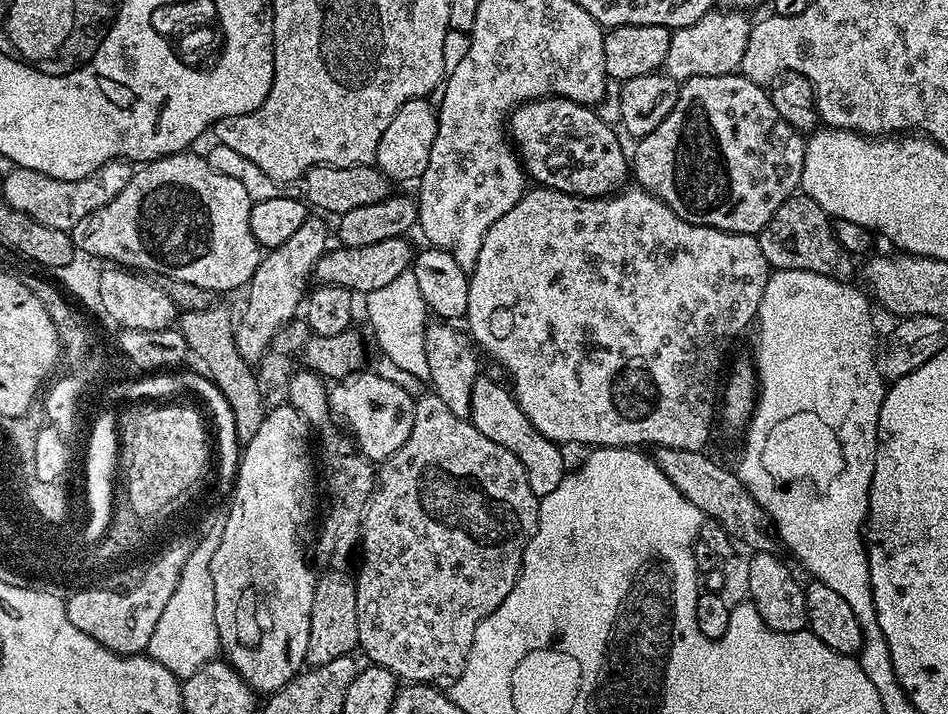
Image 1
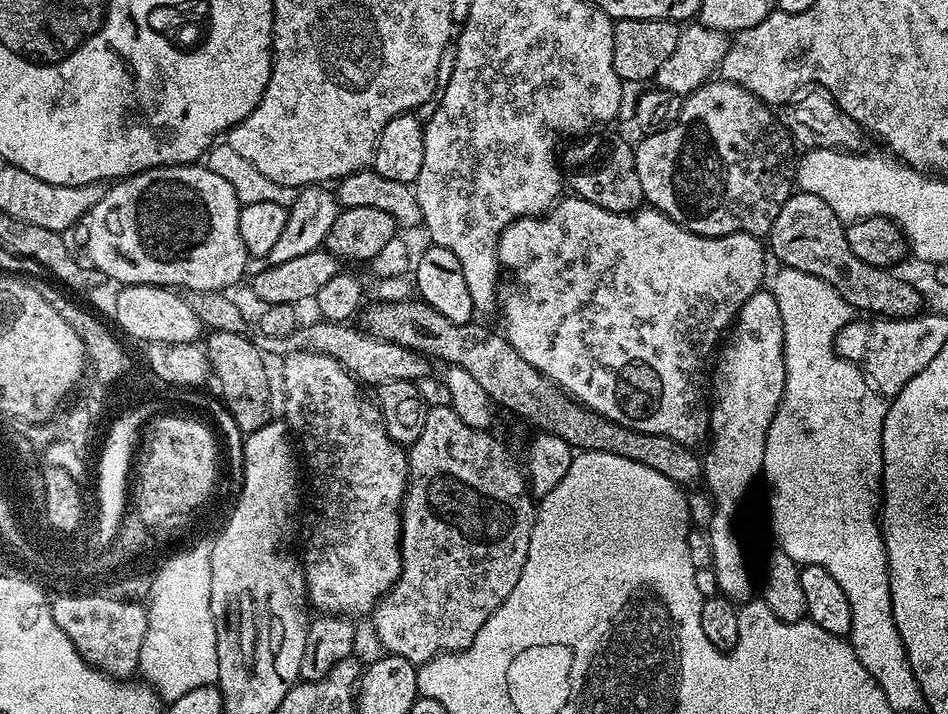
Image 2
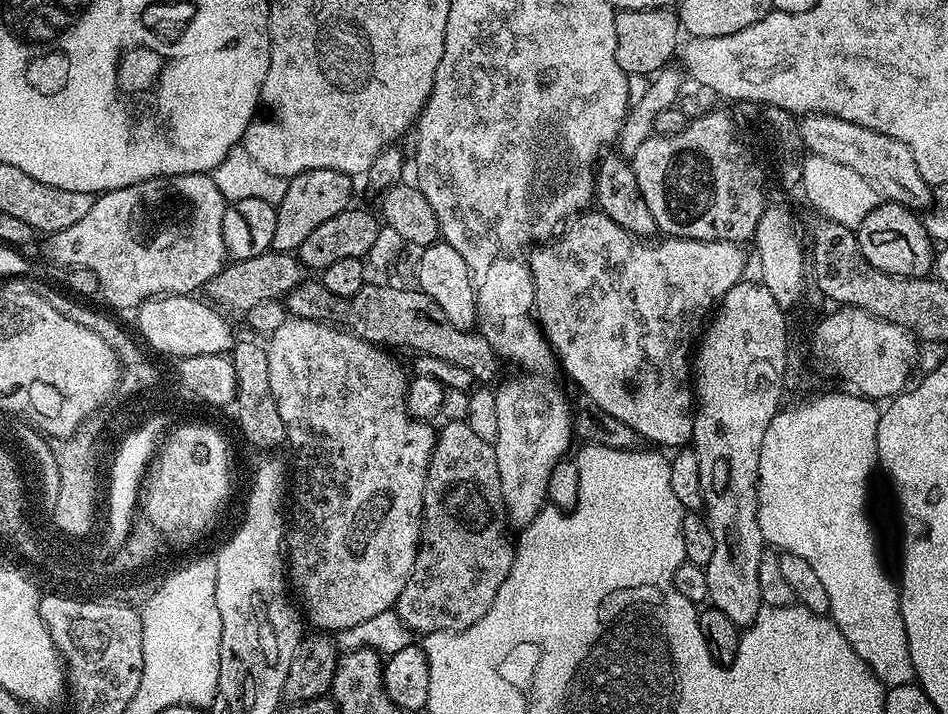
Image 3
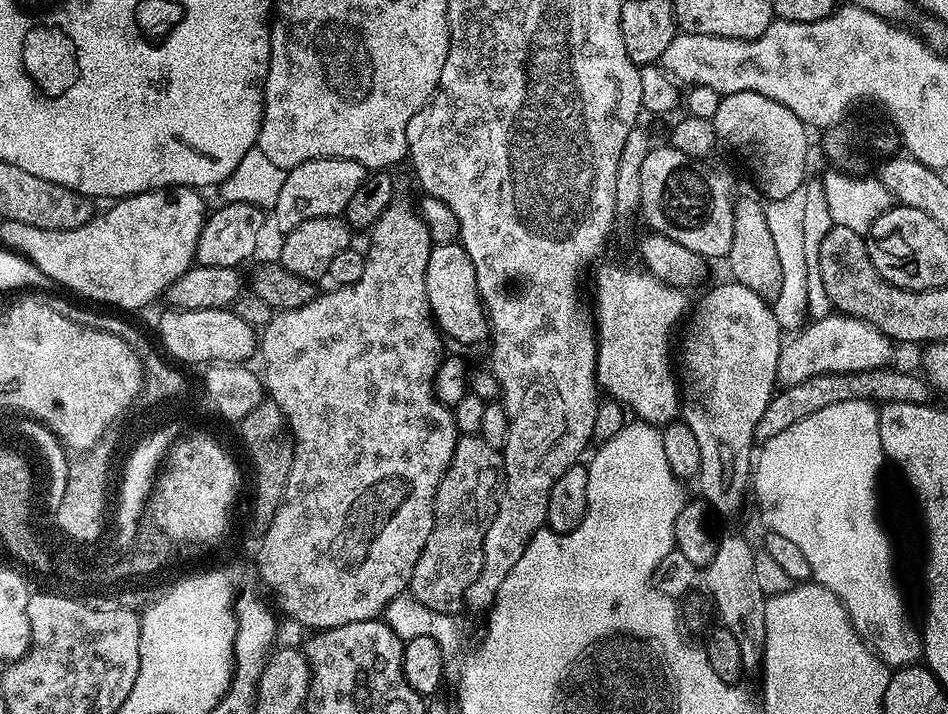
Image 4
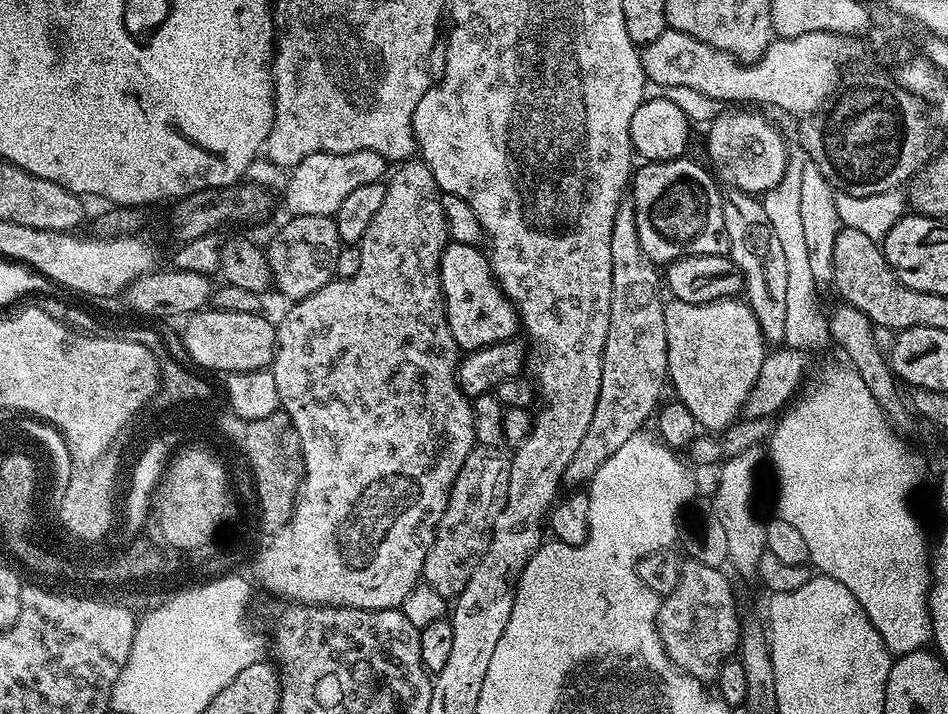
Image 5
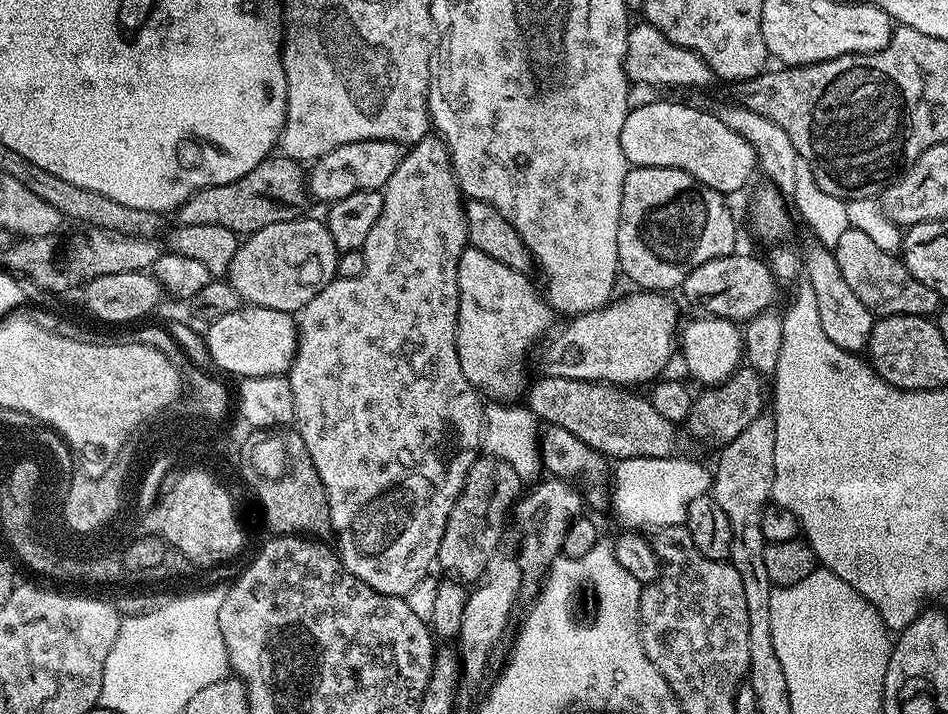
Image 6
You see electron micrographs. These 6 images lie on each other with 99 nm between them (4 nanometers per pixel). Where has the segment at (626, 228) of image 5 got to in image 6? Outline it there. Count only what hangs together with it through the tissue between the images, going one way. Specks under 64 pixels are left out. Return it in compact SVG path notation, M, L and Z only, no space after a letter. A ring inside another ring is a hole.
M547 478L533 492L528 491L517 501L514 508L514 524L520 527L520 574L525 597L535 597L538 585L548 575L548 567L561 555L566 542L566 532L572 521L585 511L586 501L581 489L573 481Z

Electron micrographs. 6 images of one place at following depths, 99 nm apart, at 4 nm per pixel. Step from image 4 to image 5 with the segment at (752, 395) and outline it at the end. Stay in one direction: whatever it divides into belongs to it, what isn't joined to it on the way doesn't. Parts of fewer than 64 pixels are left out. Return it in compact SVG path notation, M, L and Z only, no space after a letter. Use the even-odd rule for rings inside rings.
M675 298L664 306L666 342L668 343L668 380L676 391L675 399L694 414L696 423L708 434L720 434L738 420L754 382L762 370L766 355L766 341L758 326L758 318L750 306L740 298L715 300L705 304L691 304Z

